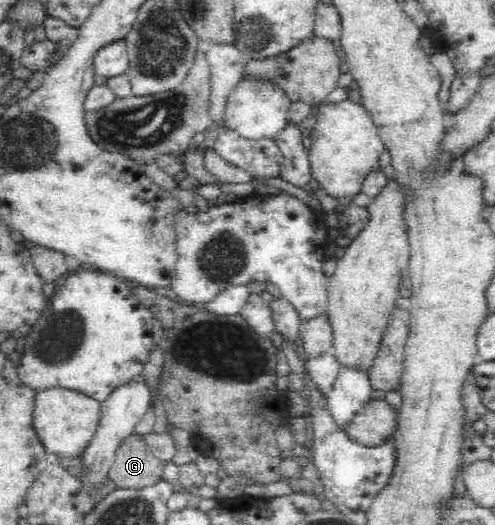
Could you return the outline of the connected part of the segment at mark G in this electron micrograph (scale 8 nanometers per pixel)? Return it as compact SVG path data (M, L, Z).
M136 432L127 436L117 448L114 460L111 461L109 478L112 479L118 489L139 489L152 486L163 479L165 463L154 456L144 439Z

